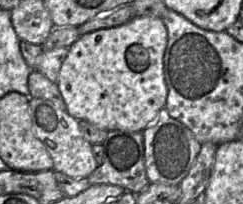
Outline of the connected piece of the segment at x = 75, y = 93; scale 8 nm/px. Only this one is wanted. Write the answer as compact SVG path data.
M137 16L123 25L81 35L68 48L57 80L68 114L106 131L143 131L156 120L166 104L164 55L167 41L163 20L150 16Z

